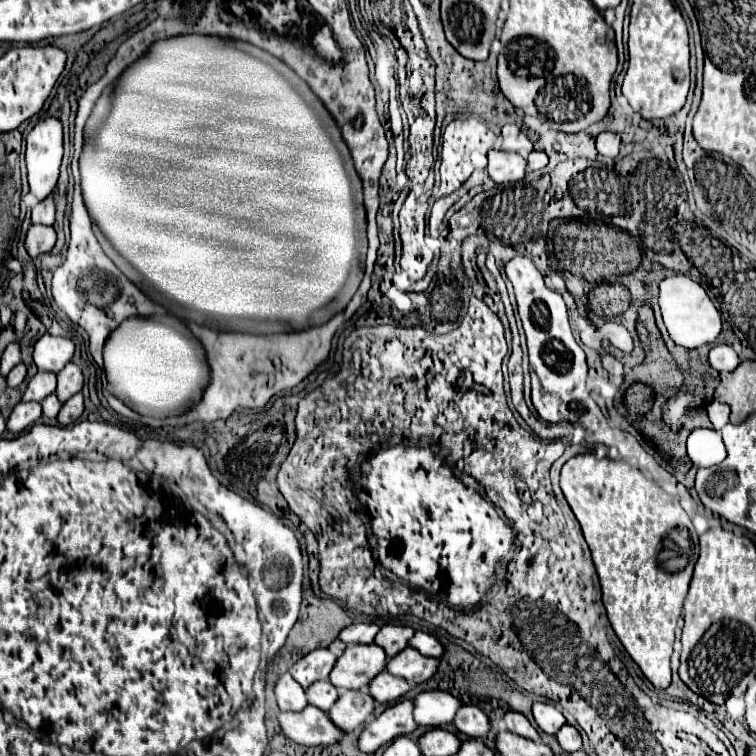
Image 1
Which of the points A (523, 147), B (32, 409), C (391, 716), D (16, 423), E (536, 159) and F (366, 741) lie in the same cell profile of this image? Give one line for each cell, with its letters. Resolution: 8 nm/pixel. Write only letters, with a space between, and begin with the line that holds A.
A
B D
C F
E

